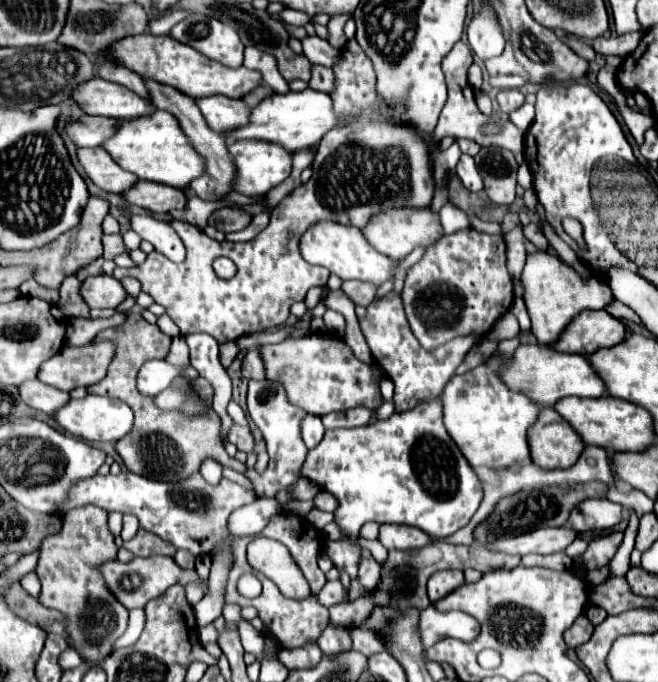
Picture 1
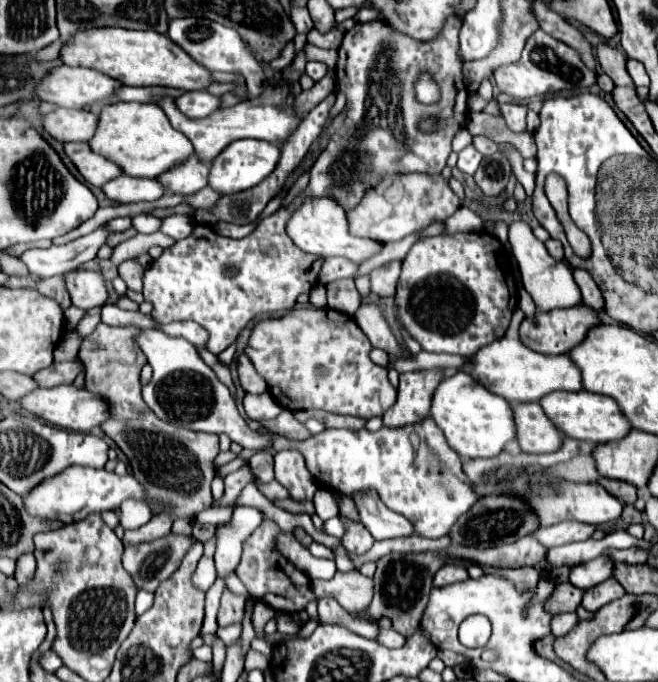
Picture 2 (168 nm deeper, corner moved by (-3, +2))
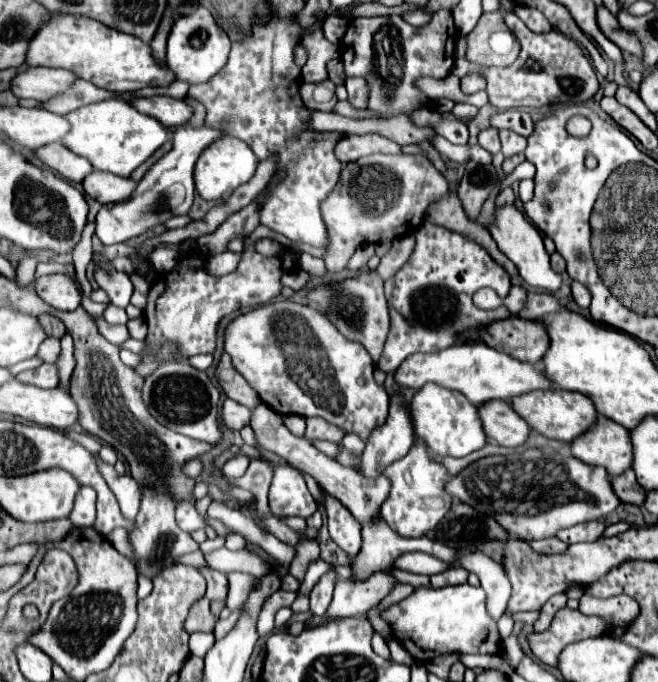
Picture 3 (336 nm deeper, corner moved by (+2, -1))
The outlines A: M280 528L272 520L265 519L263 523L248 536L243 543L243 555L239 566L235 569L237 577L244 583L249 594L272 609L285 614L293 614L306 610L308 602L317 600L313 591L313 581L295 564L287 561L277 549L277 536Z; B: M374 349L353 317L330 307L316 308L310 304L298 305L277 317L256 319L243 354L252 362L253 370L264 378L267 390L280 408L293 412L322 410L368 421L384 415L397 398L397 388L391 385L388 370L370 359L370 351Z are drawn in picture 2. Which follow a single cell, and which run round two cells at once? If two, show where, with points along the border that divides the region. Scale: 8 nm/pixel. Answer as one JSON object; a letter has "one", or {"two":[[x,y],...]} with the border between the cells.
{"A":"one","B":"one"}

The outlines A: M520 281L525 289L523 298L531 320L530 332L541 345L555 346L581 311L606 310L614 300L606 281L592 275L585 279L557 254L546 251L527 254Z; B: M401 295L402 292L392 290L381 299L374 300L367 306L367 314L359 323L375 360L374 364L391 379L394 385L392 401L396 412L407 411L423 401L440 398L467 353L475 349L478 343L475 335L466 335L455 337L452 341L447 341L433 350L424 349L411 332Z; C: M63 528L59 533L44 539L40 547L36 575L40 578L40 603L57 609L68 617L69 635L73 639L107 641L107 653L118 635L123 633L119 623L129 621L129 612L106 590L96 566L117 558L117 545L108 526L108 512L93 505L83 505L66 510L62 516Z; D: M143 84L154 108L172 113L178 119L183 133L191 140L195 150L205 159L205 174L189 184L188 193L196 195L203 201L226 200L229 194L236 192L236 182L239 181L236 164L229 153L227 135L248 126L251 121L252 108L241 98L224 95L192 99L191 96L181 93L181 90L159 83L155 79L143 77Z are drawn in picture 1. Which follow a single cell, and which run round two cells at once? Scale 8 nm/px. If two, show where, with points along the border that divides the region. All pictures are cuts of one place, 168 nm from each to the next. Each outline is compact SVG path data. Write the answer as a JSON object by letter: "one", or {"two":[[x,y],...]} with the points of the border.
{"A":"one","B":"one","C":"one","D":{"two":[[196,100],[196,106],[206,124],[215,133],[226,137]]}}

